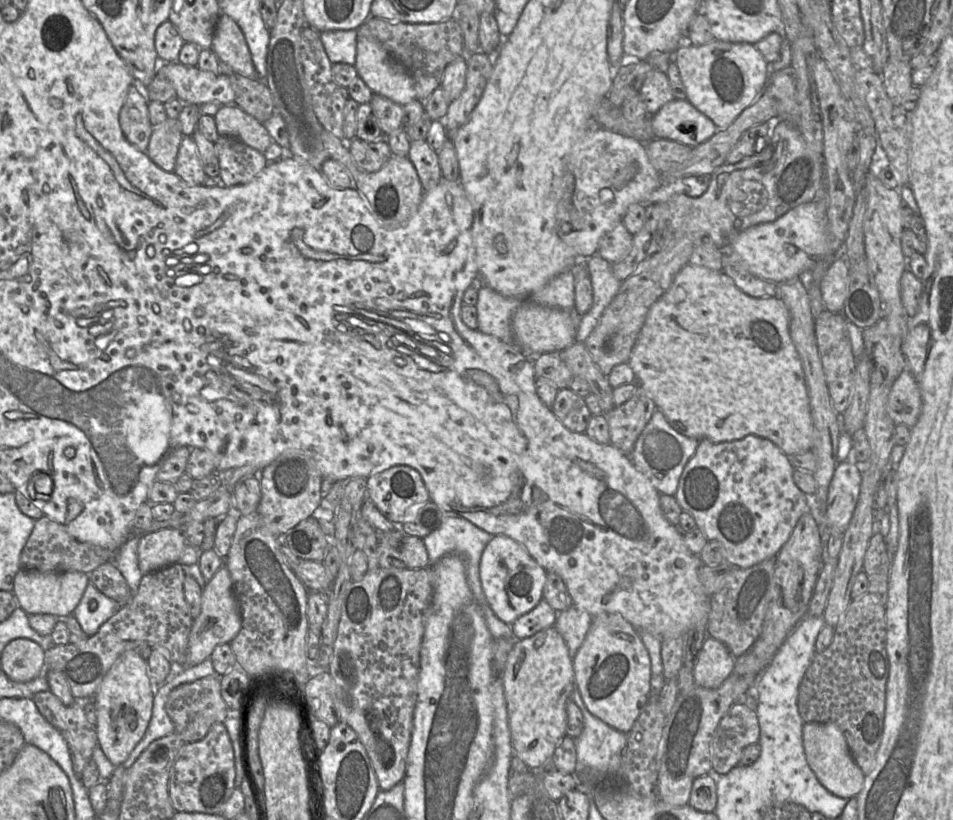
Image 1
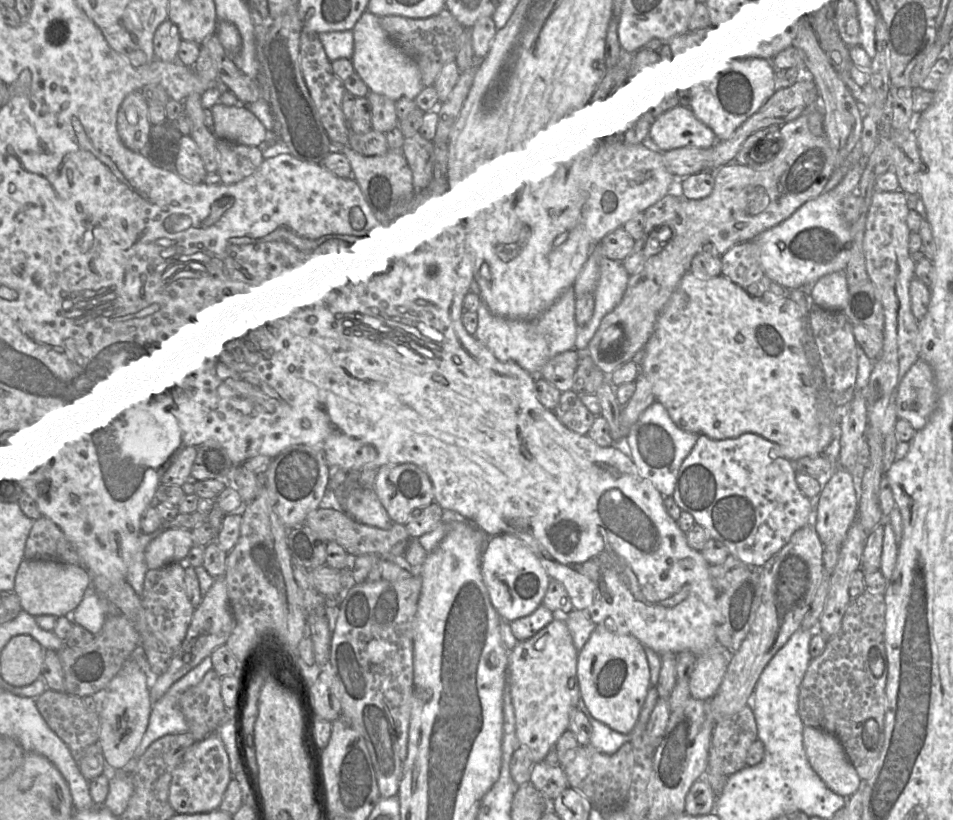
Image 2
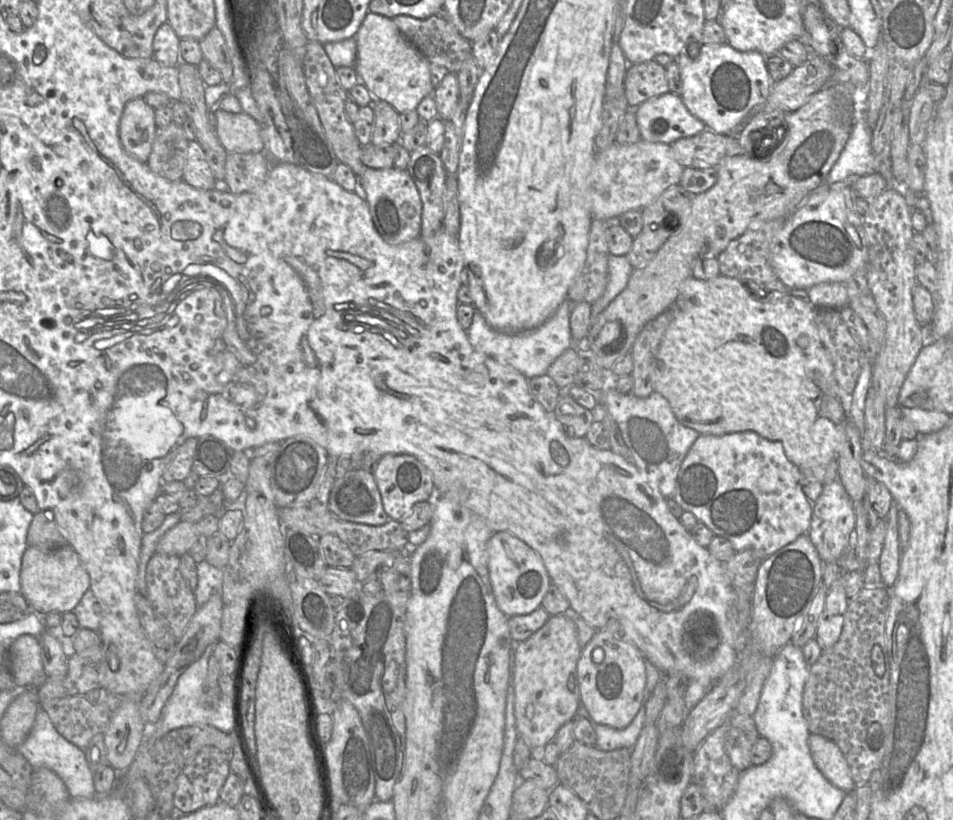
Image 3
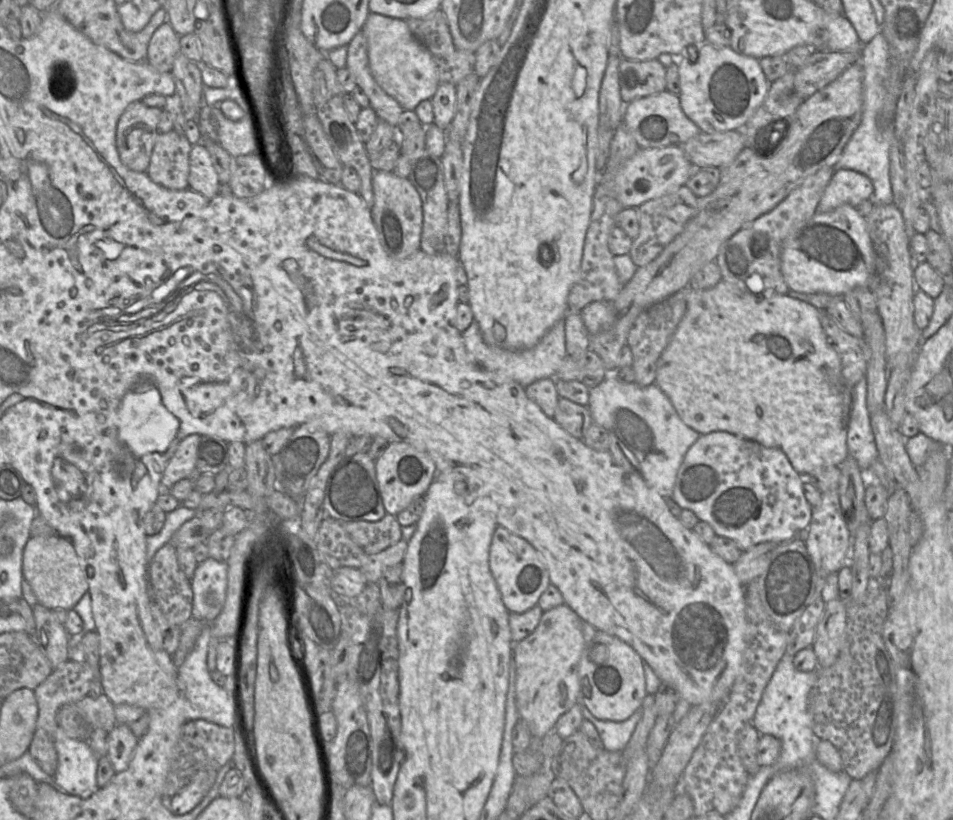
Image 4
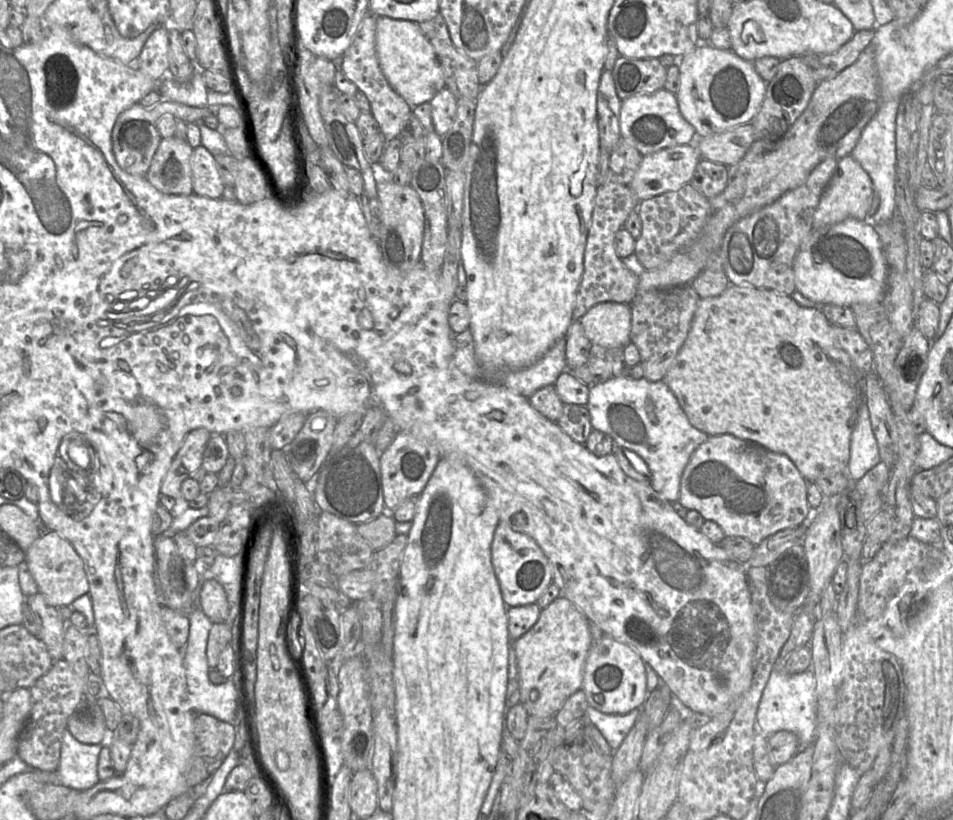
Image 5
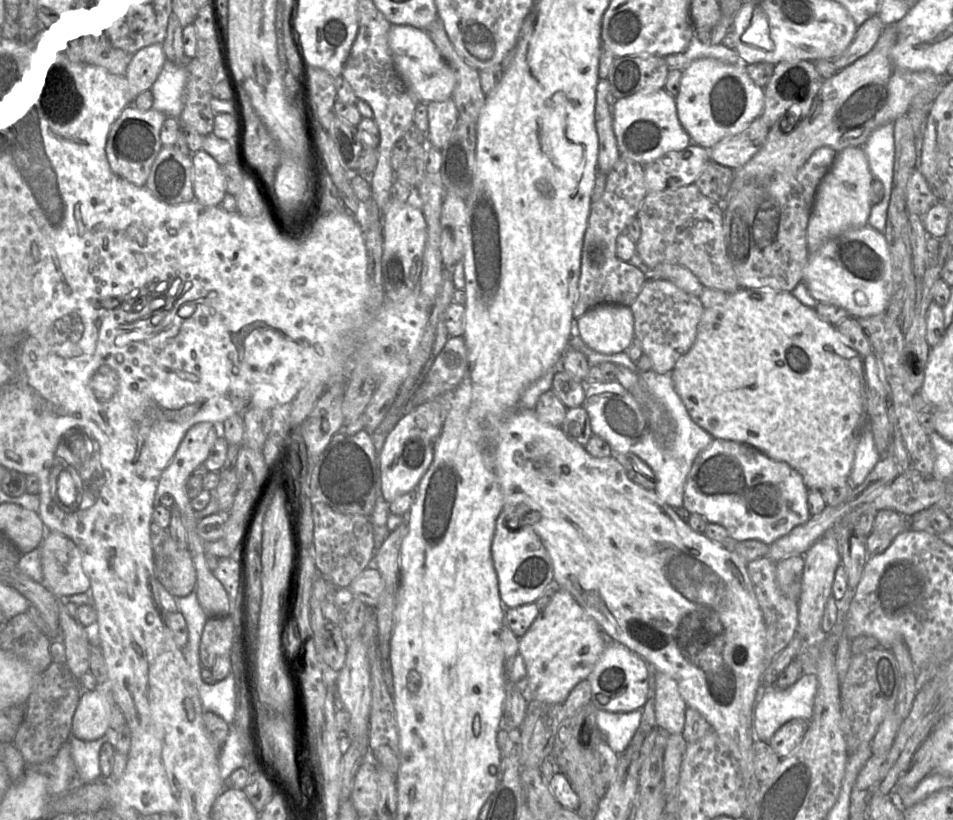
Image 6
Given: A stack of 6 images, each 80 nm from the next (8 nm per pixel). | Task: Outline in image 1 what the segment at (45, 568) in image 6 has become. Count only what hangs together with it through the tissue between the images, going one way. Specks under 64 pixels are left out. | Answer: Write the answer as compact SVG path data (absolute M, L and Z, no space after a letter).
M21 569L14 578L13 594L18 607L28 615L51 614L57 619L66 618L73 614L89 583L89 574L83 572L44 573Z

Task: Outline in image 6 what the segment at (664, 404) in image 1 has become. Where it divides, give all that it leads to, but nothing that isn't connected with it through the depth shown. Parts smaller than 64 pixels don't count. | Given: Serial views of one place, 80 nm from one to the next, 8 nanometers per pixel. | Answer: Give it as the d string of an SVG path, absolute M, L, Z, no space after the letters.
M769 287L740 288L729 294L722 304L706 308L698 325L696 340L690 350L677 361L672 379L692 420L714 439L747 444L773 460L789 464L800 473L808 489L820 490L848 480L860 433L869 425L864 359L844 342L836 326L823 319L814 308L801 303L792 292Z

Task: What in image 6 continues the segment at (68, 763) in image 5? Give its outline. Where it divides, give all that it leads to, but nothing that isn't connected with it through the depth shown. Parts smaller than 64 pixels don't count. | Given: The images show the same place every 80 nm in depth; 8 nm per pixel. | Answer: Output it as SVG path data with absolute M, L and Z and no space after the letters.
M108 731L101 738L94 741L84 741L71 735L68 739L71 747L71 757L77 776L82 784L91 783L101 777L99 753L101 746L110 741L113 743L117 731Z

